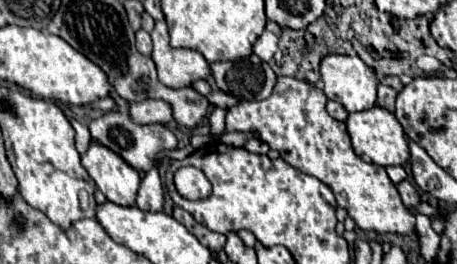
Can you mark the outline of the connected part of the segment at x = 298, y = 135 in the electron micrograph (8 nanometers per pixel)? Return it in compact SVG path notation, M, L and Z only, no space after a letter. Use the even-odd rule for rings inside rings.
M278 77L274 93L268 99L240 101L228 109L226 131L256 131L286 163L326 183L338 205L348 211L360 229L412 235L416 231L416 217L402 205L398 189L392 185L386 169L356 157L346 125L328 115L326 101L322 89L292 77Z

